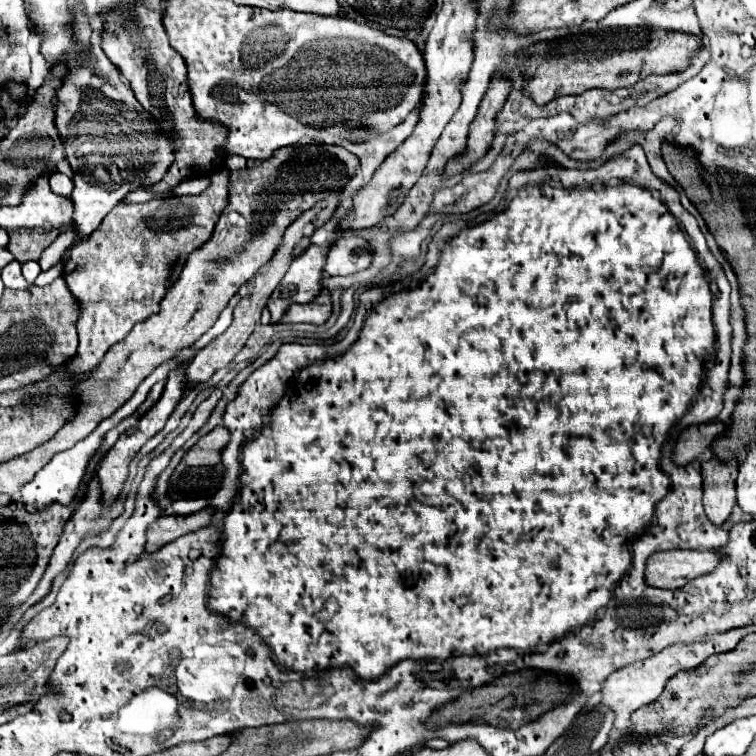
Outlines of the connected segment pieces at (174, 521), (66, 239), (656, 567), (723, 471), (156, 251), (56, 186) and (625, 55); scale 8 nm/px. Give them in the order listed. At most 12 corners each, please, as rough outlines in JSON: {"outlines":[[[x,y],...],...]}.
{"outlines":[[[213,509],[191,515],[161,515],[147,529],[145,551],[195,531]],[[71,227],[60,233],[38,261],[46,271],[61,259],[77,239]],[[663,551],[647,561],[653,587],[677,589],[711,573],[717,551]],[[737,461],[701,463],[703,507],[723,525],[735,507]],[[117,205],[71,251],[73,377],[159,311],[227,205]],[[53,173],[49,185],[57,195],[71,197],[73,179]],[[649,27],[545,41],[525,93],[547,105],[681,71],[699,41]]]}

